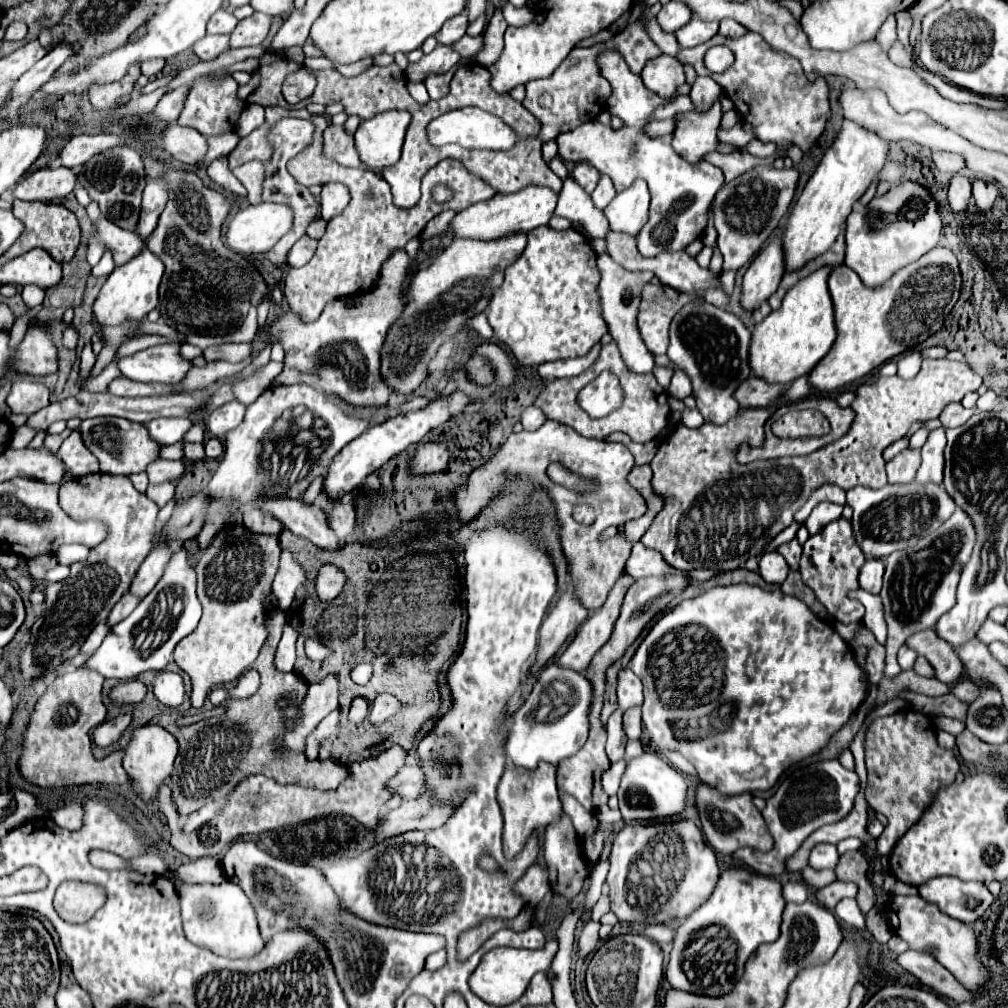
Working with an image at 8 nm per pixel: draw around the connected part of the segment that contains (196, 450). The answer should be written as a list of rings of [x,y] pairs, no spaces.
[[[184,441],[184,457],[190,461],[198,461],[204,459],[204,445],[200,443],[188,443]]]

